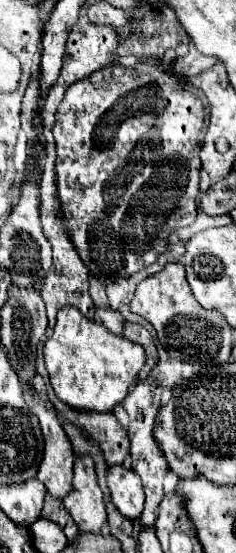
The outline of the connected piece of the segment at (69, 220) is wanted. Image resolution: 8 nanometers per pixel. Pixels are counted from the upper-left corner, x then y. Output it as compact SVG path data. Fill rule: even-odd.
M139 62L135 68L125 68L121 64L113 64L113 66L101 68L101 70L93 72L91 76L71 84L69 90L65 92L63 102L57 108L53 136L57 142L57 188L59 188L59 200L61 200L65 226L69 230L69 236L71 236L83 264L101 282L125 280L131 274L135 274L137 270L153 264L157 260L157 256L167 250L169 234L173 234L175 230L179 230L183 226L189 226L197 216L195 198L199 194L199 174L201 174L199 150L201 150L203 136L207 130L207 106L203 104L203 100L193 96L193 92L187 92L183 86L185 86L185 82L179 80L179 76L175 72L165 72L149 62L145 62L145 64Z

